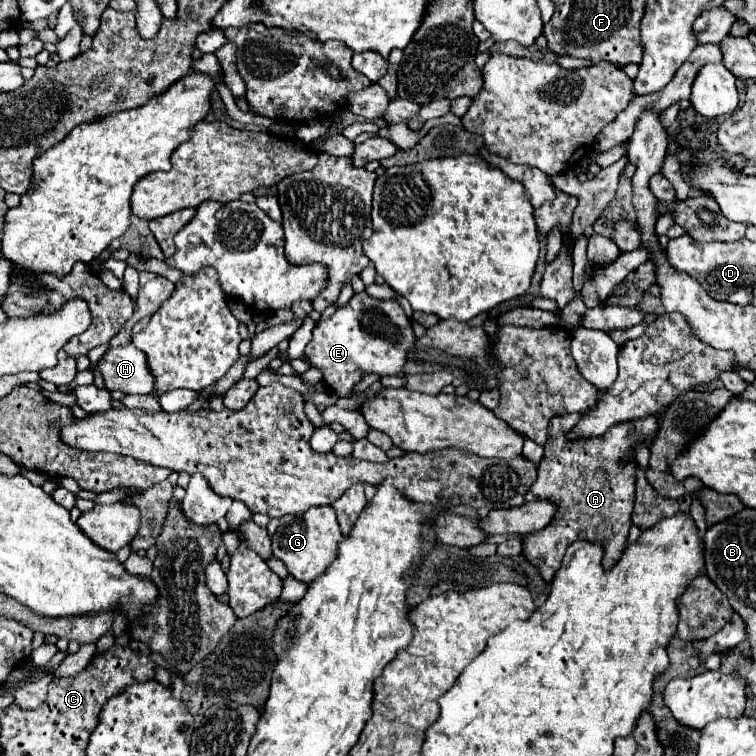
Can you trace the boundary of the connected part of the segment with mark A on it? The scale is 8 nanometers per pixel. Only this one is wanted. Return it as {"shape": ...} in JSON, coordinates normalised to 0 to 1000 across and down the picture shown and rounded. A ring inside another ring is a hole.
{"shape":[[[772,546],[738,549],[728,557],[725,586],[720,604],[712,615],[712,634],[696,655],[696,663],[728,660],[735,665],[738,679],[725,697],[693,710],[693,737],[714,750],[722,769],[730,769],[749,724],[762,713],[791,716],[799,721],[799,753],[807,753],[828,726],[831,702],[836,697],[836,660],[841,657],[841,591],[865,581],[870,570],[870,552],[860,549],[844,557],[825,557],[804,567],[794,578],[754,581],[751,573],[772,552]],[[828,604],[836,610],[825,612]]]}

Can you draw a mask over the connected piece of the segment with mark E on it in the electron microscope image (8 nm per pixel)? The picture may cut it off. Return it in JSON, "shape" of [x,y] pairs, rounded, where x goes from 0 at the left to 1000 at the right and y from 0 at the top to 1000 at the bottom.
{"shape":[[[476,388],[476,390],[468,390],[460,398],[460,403],[455,403],[452,409],[444,409],[444,414],[434,425],[426,425],[415,433],[415,446],[405,456],[402,475],[429,493],[426,504],[439,522],[466,525],[468,512],[489,493],[497,493],[503,499],[529,496],[534,488],[534,480],[540,478],[540,464],[548,456],[550,456],[550,443],[545,438],[545,425],[534,417],[534,411],[524,396],[511,396],[511,398],[505,396],[503,398],[503,396],[487,393],[484,388]]]}

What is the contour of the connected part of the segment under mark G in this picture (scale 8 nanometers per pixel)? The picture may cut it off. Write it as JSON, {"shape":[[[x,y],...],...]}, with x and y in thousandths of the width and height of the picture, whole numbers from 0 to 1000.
{"shape":[[[413,671],[397,681],[376,681],[370,684],[368,702],[360,708],[360,731],[378,747],[381,758],[394,769],[410,771],[423,763],[434,747],[447,734],[447,716],[452,713],[450,694],[444,692],[442,673],[434,671]]]}

